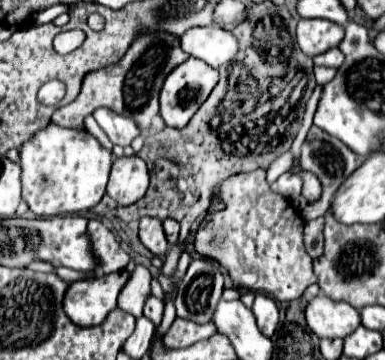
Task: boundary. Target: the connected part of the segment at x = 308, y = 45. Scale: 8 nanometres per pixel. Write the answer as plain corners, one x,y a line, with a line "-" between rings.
299,19
297,23
297,43
309,57
321,55
337,47
343,39
343,27
325,19

